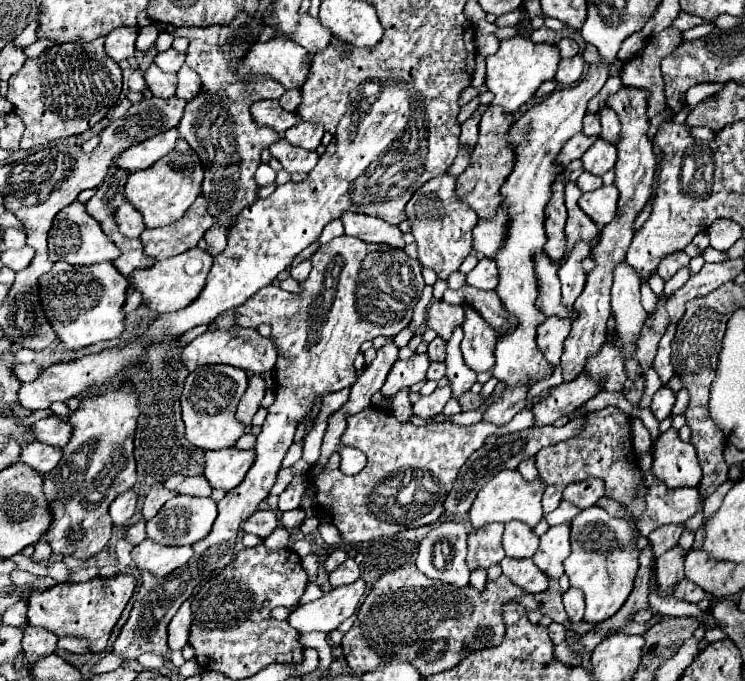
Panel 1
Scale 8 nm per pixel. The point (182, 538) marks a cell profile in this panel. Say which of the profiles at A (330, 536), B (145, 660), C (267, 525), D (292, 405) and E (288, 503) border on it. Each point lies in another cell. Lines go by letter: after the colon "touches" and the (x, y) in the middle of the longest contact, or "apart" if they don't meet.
A: apart
B: apart
C: apart
D: touches (211, 526)
E: apart

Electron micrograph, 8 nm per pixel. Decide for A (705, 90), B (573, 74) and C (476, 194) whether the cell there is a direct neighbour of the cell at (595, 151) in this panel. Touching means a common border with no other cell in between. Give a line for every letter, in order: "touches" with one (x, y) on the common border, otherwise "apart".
A: apart
B: apart
C: apart

